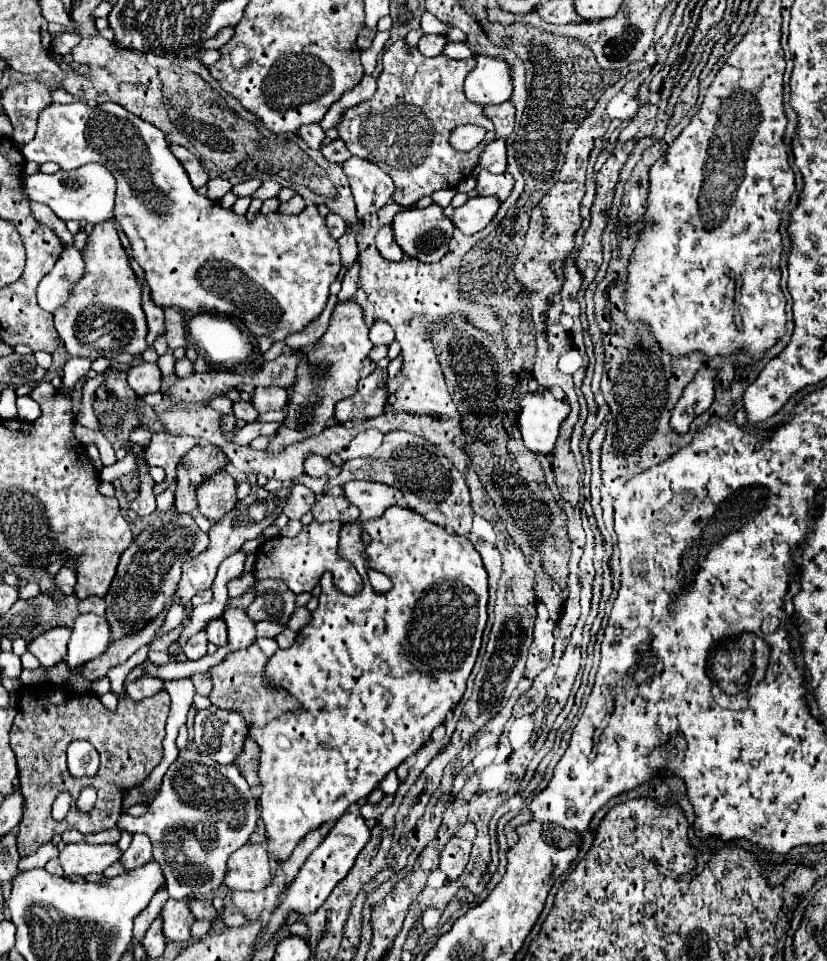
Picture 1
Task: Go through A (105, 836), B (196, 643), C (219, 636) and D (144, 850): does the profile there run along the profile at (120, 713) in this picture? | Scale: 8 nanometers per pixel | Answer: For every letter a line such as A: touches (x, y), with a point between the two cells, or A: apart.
A: touches (102, 830)
B: apart
C: apart
D: apart

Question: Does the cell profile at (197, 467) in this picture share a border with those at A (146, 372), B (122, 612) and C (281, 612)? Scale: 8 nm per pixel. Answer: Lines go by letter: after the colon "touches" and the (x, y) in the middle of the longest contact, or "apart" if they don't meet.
A: apart
B: touches (180, 512)
C: apart

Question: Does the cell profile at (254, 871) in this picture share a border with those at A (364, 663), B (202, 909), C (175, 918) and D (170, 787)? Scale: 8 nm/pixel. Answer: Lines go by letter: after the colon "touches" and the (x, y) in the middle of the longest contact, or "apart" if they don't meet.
A: touches (269, 854)
B: apart
C: apart
D: touches (227, 860)

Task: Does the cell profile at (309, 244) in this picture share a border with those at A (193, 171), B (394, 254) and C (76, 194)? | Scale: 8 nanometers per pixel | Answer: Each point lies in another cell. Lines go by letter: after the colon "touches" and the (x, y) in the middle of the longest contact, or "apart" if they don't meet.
A: touches (182, 166)
B: apart
C: touches (109, 171)

